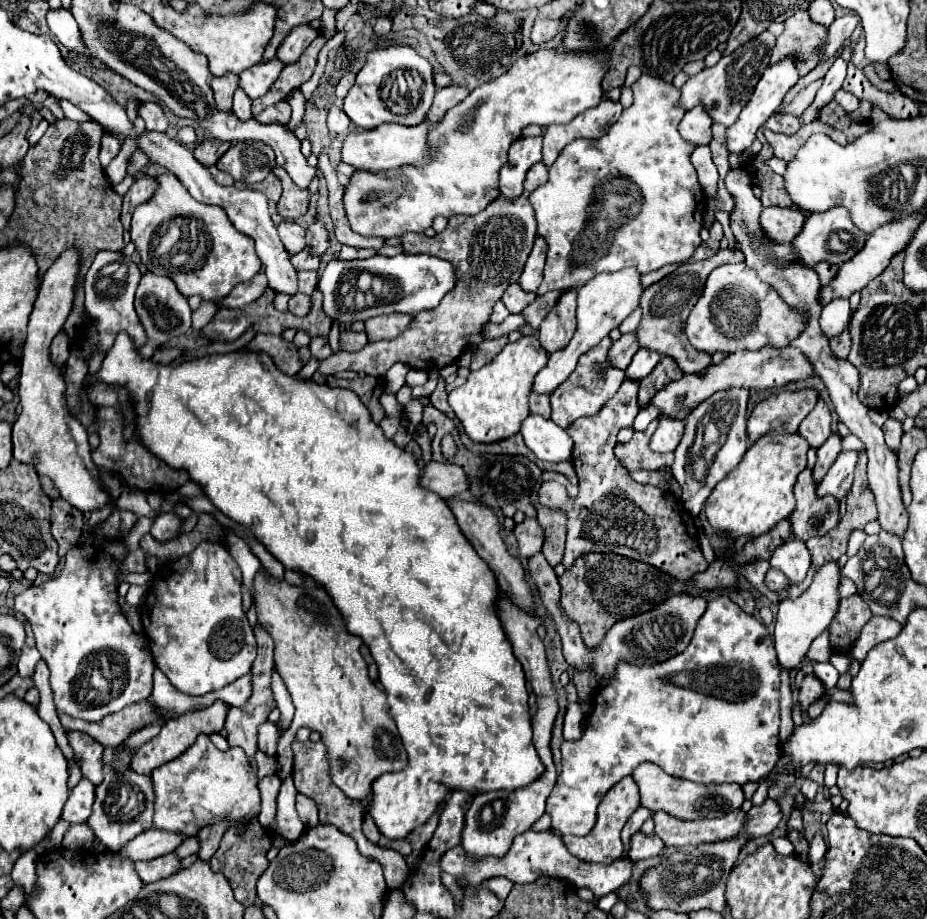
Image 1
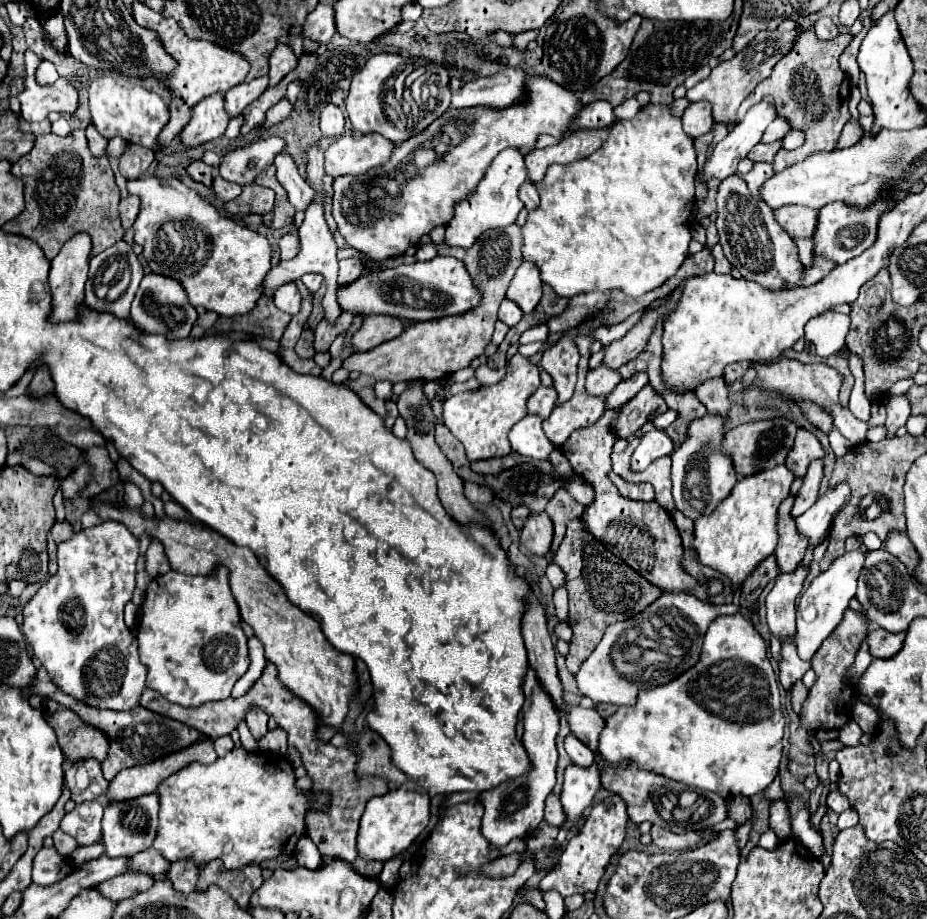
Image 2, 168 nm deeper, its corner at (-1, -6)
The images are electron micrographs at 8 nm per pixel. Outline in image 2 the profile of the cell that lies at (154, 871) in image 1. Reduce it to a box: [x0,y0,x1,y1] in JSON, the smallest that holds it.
[97,872,153,900]

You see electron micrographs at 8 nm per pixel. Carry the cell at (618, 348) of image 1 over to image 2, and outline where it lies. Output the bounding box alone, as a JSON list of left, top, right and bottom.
[585,362,621,396]

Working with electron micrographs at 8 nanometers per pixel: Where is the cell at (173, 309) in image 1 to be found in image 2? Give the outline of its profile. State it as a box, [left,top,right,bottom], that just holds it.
[131,274,197,340]

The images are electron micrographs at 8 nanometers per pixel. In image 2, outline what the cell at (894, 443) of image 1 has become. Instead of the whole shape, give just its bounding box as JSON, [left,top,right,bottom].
[885,396,911,438]

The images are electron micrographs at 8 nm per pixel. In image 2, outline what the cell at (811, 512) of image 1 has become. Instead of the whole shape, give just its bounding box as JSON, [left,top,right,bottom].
[775,496,809,572]

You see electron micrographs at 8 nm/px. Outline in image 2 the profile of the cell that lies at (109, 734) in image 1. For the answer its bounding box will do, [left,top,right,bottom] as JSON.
[45,700,109,762]

